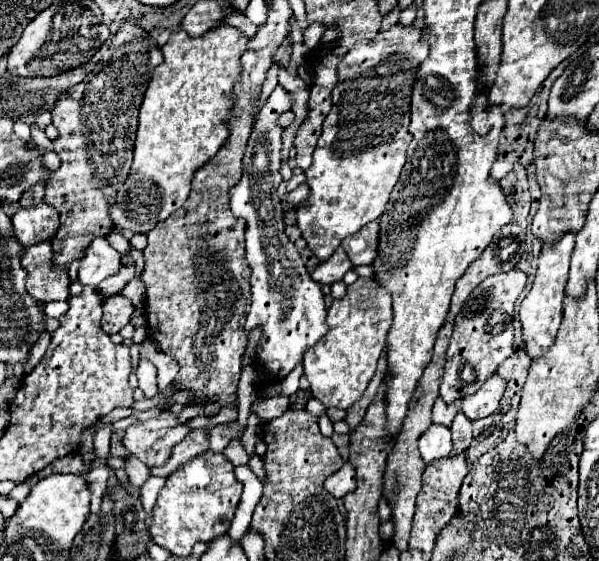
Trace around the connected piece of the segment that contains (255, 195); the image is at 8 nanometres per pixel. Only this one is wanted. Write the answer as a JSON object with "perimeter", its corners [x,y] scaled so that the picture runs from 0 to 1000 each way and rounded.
{"perimeter":[[[462,152],[449,180],[432,194],[432,209],[422,223],[409,283],[406,316],[386,337],[386,376],[412,394],[409,433],[412,465],[419,472],[419,551],[409,576],[409,594],[419,597],[422,586],[436,586],[436,604],[429,608],[429,640],[446,661],[452,679],[476,676],[496,647],[506,643],[506,629],[523,619],[546,594],[546,547],[529,501],[519,497],[509,469],[489,433],[482,433],[472,405],[472,369],[462,351],[462,333],[469,326],[469,237],[462,209],[486,194],[482,166]]]}

